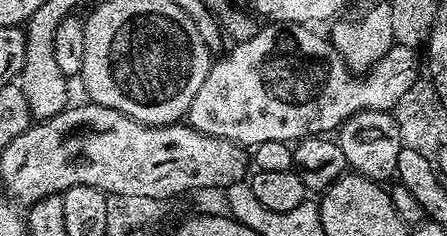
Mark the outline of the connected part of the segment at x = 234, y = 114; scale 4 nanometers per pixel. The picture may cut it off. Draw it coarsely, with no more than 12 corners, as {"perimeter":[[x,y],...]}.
{"perimeter":[[268,23],[213,60],[187,124],[243,147],[389,112],[415,48],[356,81],[327,36]]}

